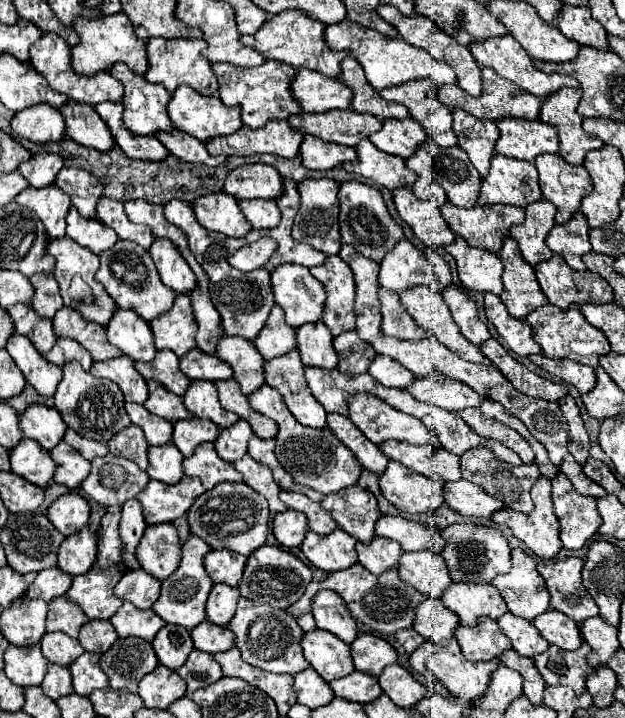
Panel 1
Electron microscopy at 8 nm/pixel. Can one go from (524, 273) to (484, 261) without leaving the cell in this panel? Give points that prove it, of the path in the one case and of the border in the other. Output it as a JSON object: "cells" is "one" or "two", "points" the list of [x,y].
{"cells":"two","points":[[497,254],[500,257],[502,264],[504,265],[502,274],[503,292],[500,297]]}

